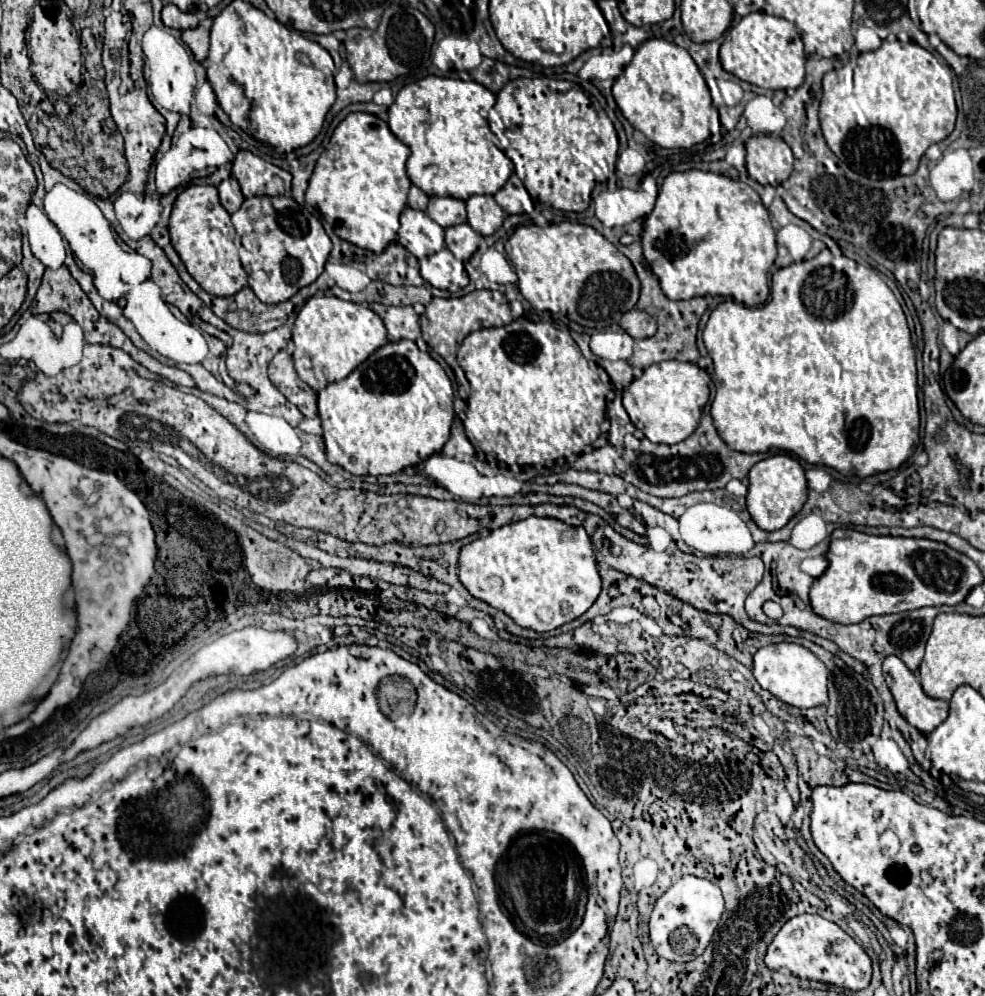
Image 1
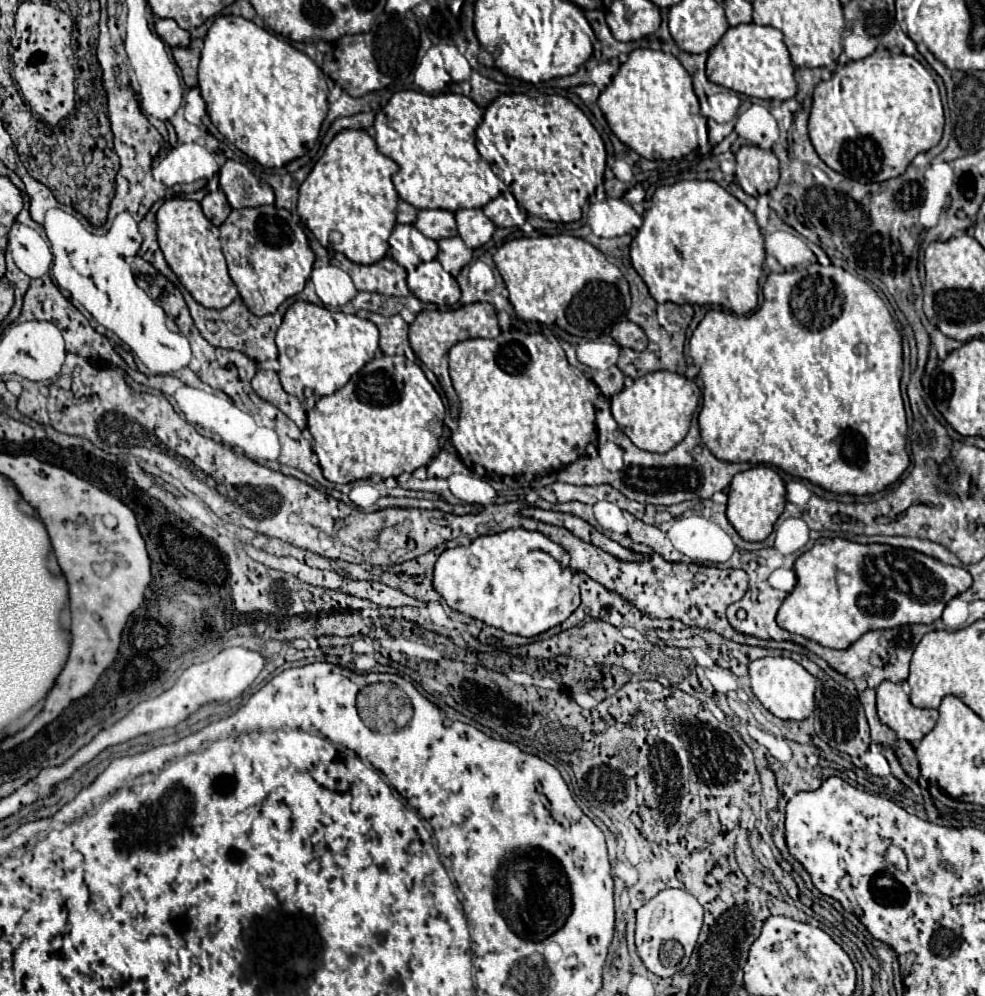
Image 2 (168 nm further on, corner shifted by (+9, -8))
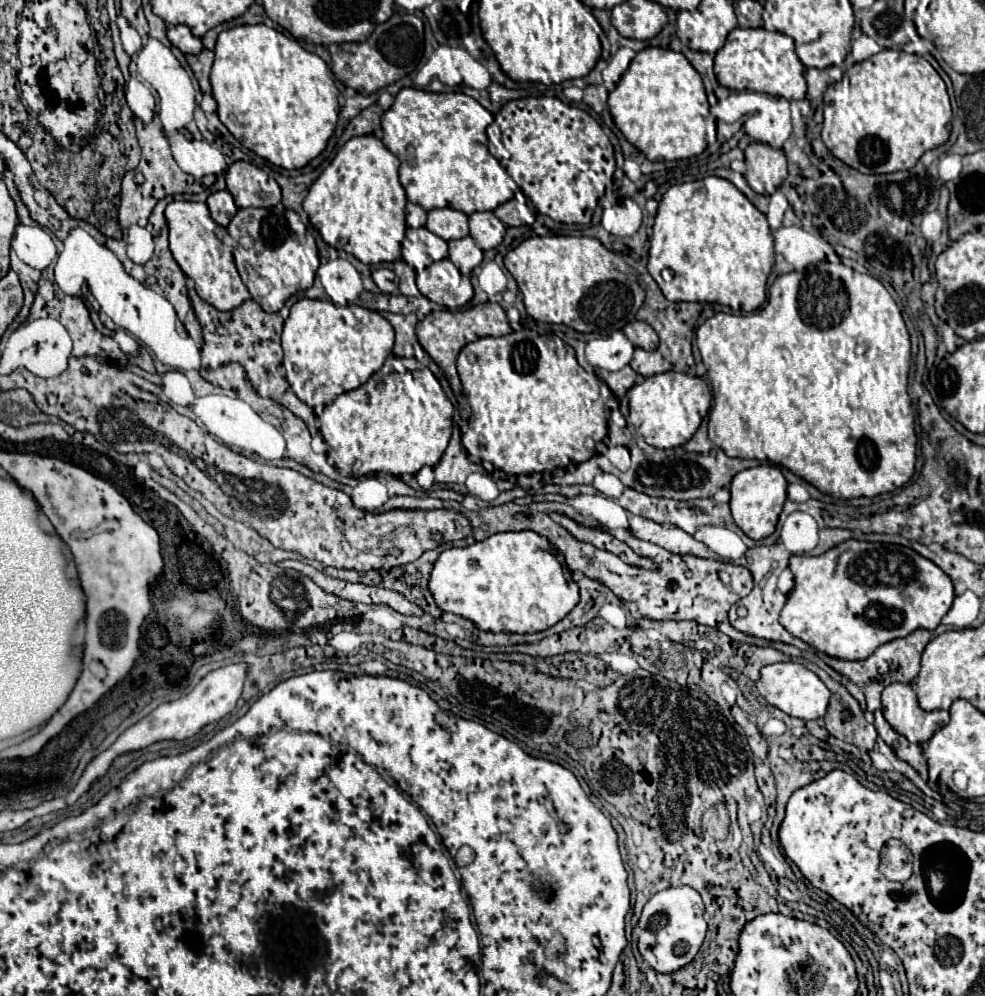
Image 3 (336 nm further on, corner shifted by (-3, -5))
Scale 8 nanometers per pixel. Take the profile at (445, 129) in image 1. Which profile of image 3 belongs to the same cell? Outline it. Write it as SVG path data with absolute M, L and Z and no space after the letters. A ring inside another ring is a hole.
M405 87L397 93L395 103L383 113L383 143L401 161L399 181L411 203L421 205L425 211L437 207L451 207L471 215L475 211L495 211L507 203L519 189L517 183L507 175L499 161L487 151L487 125L493 123L493 115L481 107L473 97L463 93L429 93L415 87Z

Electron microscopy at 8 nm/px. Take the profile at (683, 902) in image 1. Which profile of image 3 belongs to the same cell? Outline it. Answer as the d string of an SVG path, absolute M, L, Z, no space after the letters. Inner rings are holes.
M685 885L659 891L647 901L635 929L639 933L639 953L651 969L657 973L673 973L693 961L707 933L707 921L703 913L705 907L701 895Z

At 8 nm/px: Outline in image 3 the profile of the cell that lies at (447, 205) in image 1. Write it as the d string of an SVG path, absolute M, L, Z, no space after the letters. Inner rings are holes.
M451 207L431 209L425 227L427 227L431 233L439 235L441 239L445 239L445 241L461 239L461 237L467 237L467 235L469 235L467 215L461 213L461 211L451 209Z

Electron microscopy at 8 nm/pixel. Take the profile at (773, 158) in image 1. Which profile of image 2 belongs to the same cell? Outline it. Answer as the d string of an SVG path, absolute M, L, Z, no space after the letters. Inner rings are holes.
M753 144L739 148L735 180L751 196L761 196L773 190L779 182L779 160L771 150Z

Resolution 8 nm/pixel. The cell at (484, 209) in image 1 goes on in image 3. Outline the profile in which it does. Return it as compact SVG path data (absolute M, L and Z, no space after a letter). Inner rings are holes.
M471 213L469 215L469 235L483 249L493 249L503 241L505 225L495 217L495 213Z

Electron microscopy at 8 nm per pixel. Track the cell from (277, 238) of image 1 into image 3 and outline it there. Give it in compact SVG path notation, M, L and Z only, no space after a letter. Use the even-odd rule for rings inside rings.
M275 205L269 209L239 209L227 225L231 239L235 241L237 271L251 293L251 299L259 303L265 313L279 311L285 301L297 291L305 291L313 285L315 271L319 267L319 255L315 239L307 233L299 215Z

